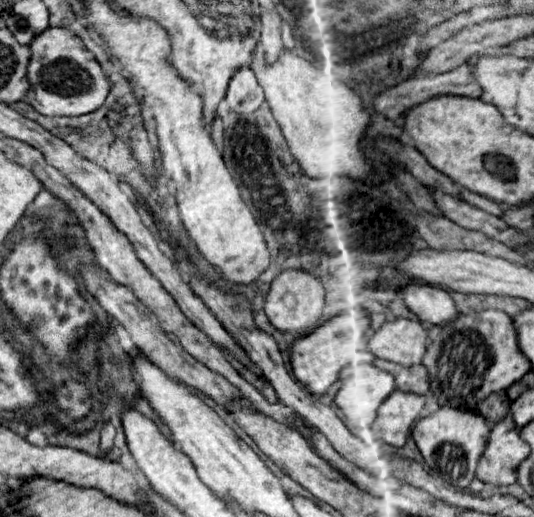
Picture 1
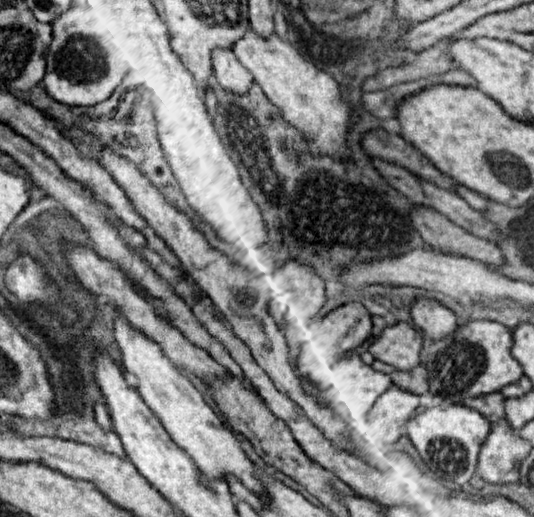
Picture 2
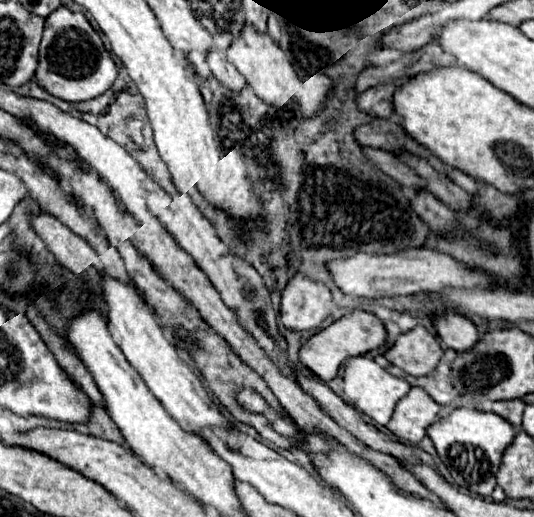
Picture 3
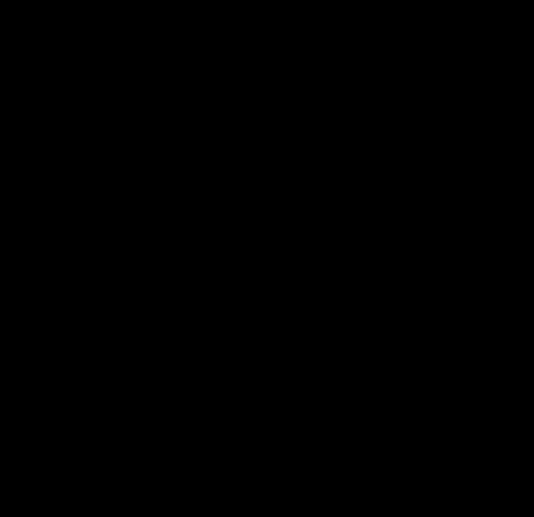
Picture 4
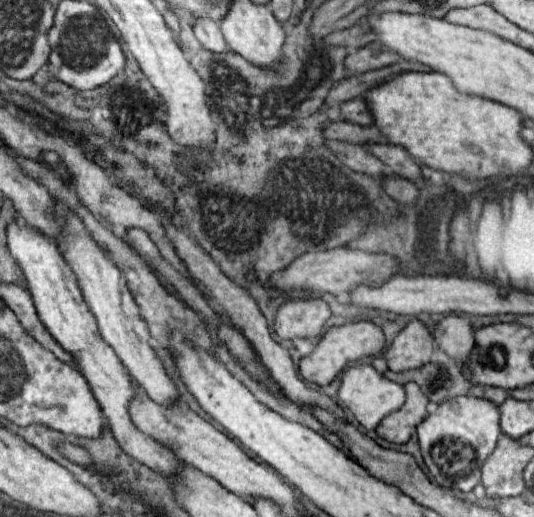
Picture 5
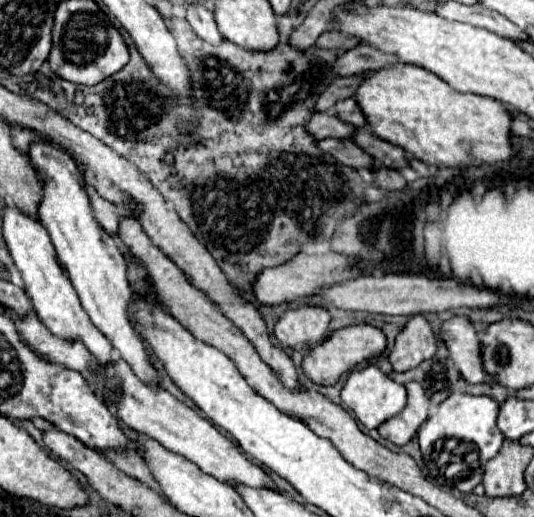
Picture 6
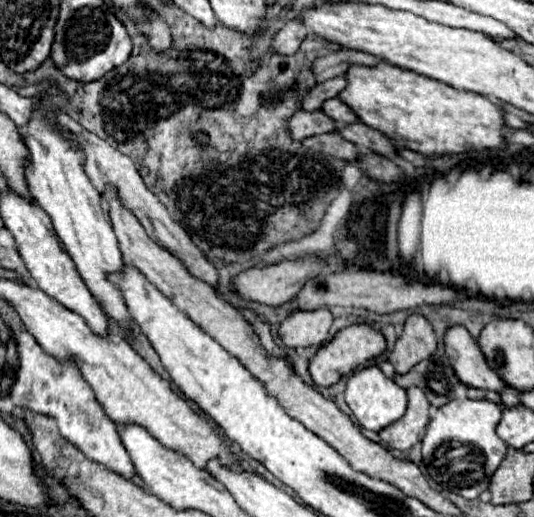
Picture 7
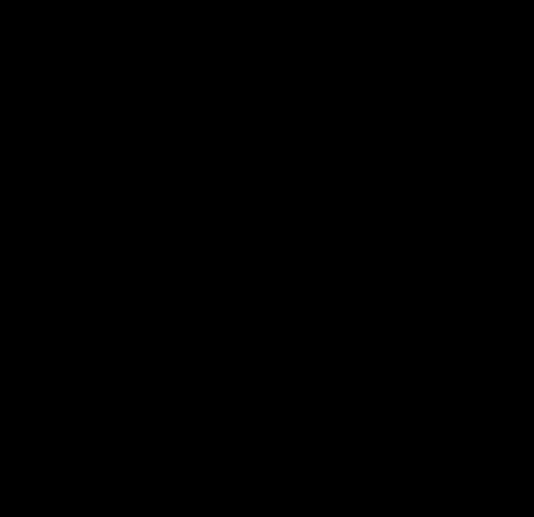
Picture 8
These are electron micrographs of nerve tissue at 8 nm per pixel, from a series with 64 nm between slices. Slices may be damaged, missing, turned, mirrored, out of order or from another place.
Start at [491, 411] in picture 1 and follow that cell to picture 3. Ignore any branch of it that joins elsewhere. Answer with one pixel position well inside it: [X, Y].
[513, 410]

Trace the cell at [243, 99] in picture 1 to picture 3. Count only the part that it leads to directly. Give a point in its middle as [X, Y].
[228, 78]

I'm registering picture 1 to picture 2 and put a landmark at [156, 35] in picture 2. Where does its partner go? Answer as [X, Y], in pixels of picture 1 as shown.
[161, 48]

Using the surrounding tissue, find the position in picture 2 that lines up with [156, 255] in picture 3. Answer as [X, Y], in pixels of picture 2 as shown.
[150, 265]

